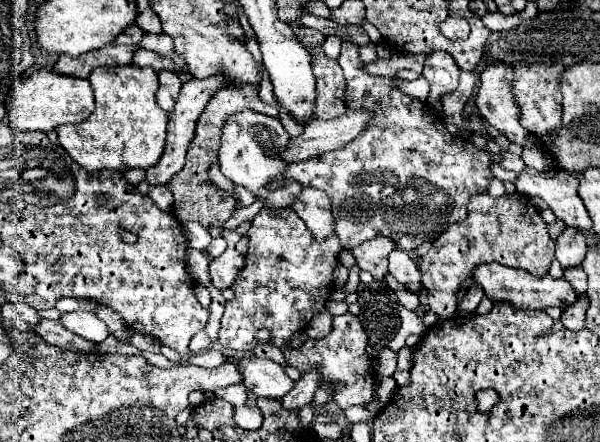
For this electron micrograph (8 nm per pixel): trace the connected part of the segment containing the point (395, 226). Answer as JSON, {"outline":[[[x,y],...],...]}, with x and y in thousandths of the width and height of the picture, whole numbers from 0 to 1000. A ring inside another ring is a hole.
{"outline":[[[572,95],[568,109],[568,154],[578,176],[578,235],[582,244],[612,240],[625,249],[625,262],[615,290],[592,312],[582,330],[565,335],[558,344],[545,344],[525,357],[512,357],[505,367],[492,367],[478,380],[478,403],[502,412],[505,421],[532,425],[545,434],[558,480],[558,525],[572,552],[572,561],[592,561],[602,548],[638,529],[662,548],[672,566],[685,570],[705,548],[725,543],[745,511],[778,493],[778,462],[792,439],[812,439],[818,412],[818,348],[808,335],[795,335],[785,317],[752,303],[738,267],[715,253],[715,240],[695,222],[685,222],[665,208],[655,186],[662,176],[618,172],[608,163],[608,145],[598,131],[598,104],[588,95]]]}

